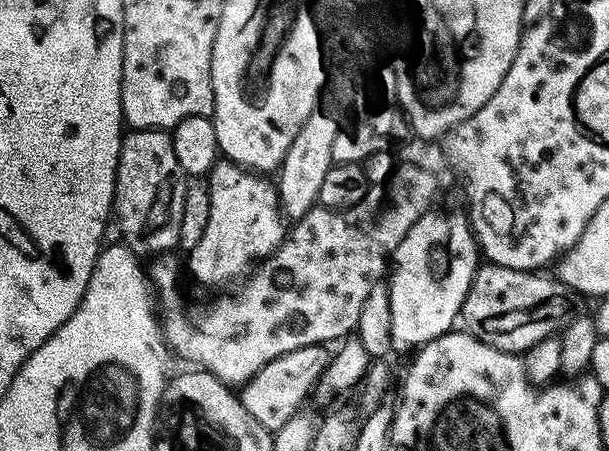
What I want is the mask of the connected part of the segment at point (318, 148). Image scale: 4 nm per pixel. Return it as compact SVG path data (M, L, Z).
M324 106L317 107L308 116L281 162L277 184L285 217L301 216L307 207L317 203L323 177L333 162L339 119Z

